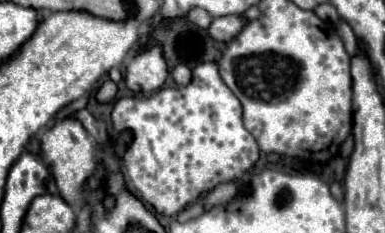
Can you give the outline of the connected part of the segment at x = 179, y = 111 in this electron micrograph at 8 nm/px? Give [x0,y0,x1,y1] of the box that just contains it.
[111,63,259,217]

